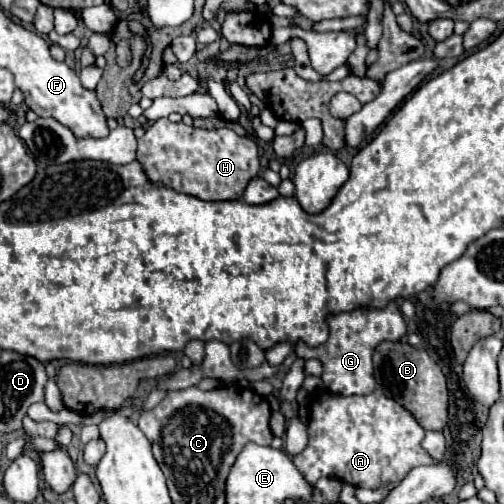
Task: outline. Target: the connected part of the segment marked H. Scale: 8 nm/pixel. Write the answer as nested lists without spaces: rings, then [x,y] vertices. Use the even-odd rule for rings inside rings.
[[[158,119],[138,139],[138,163],[150,183],[170,187],[178,193],[194,195],[202,201],[236,201],[250,179],[260,173],[258,147],[252,139],[236,135],[232,129],[196,129],[184,123]]]

